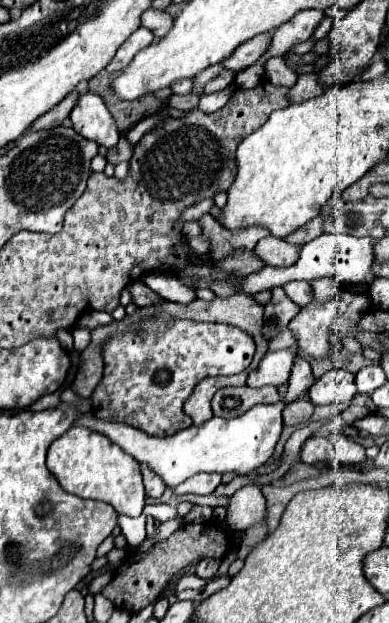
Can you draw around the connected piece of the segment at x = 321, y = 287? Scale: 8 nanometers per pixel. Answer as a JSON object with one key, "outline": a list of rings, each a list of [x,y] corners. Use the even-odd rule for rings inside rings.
{"outline":[[[320,278],[310,281],[313,288],[313,301],[326,301],[333,298],[338,291],[334,278]]]}

